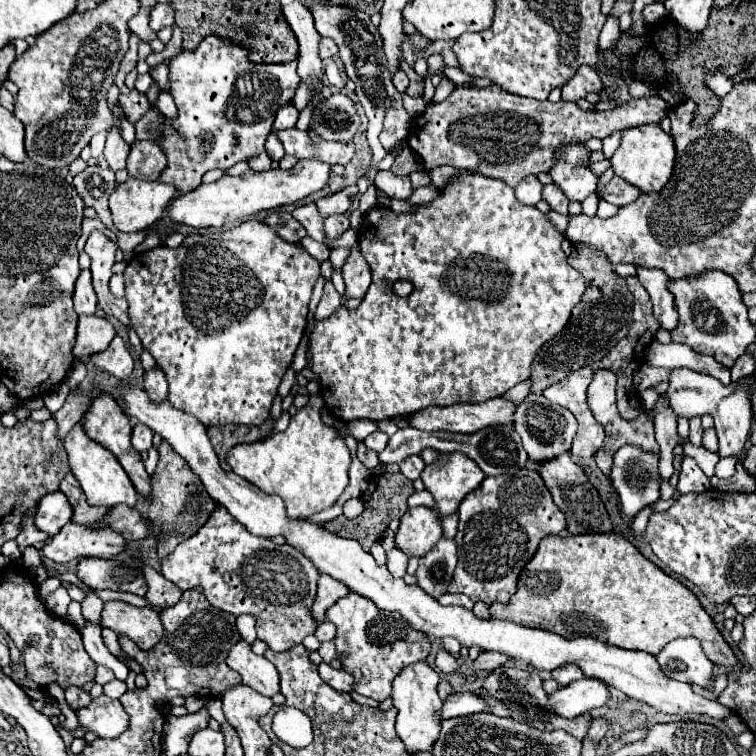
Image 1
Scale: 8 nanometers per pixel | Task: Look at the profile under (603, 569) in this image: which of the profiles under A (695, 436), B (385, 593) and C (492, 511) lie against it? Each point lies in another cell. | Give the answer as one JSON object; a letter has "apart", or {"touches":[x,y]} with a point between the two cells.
{"A":"apart","B":{"touches":[574,636]},"C":{"touches":[524,568]}}

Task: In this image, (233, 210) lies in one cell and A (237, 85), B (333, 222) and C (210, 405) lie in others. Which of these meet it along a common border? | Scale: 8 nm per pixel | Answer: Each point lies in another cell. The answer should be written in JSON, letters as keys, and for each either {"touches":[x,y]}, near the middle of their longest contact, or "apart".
{"A":{"touches":[190,191]},"B":"apart","C":{"touches":[217,229]}}

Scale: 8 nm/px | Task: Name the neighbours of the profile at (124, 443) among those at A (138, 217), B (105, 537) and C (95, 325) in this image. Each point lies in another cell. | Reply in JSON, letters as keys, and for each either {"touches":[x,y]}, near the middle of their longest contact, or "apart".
{"A":"apart","B":"apart","C":"apart"}

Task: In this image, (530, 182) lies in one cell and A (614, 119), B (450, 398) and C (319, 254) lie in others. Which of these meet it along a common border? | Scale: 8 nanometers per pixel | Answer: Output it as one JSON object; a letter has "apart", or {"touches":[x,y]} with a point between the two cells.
{"A":{"touches":[522,179]},"B":{"touches":[519,201]},"C":"apart"}

